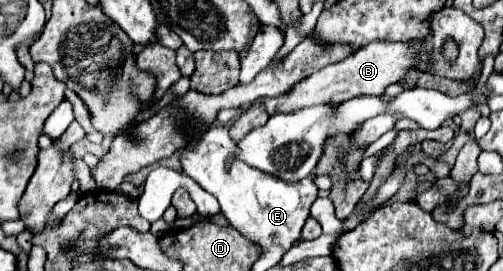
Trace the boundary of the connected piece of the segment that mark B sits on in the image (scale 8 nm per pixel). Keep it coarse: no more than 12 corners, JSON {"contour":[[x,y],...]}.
{"contour":[[371,42],[263,98],[269,114],[381,96],[417,66],[421,44]]}

